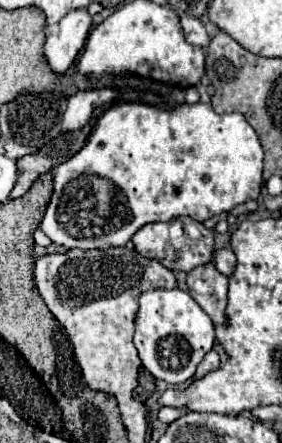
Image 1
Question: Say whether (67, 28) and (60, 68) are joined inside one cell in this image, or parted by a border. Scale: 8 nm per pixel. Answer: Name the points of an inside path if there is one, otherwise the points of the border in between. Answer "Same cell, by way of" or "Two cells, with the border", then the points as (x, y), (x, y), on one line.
Same cell, by way of (59, 44)

